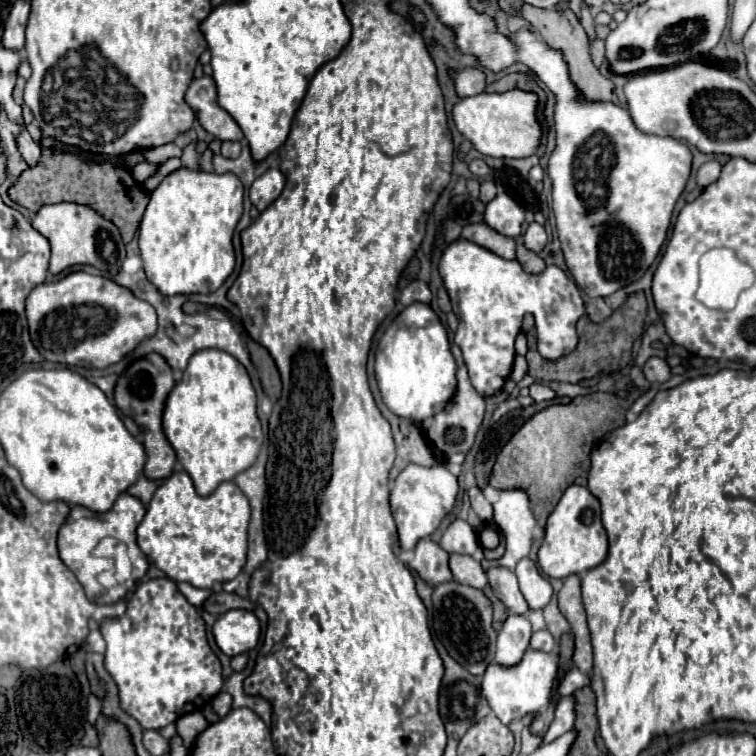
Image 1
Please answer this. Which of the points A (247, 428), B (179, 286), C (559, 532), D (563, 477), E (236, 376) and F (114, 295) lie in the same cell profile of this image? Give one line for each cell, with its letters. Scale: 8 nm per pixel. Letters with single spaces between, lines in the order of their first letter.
A E
B
C
D
F

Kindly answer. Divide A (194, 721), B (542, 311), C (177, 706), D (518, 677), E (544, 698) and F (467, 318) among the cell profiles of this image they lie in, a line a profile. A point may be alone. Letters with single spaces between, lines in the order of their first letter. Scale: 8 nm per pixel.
A
B F
C
D E

